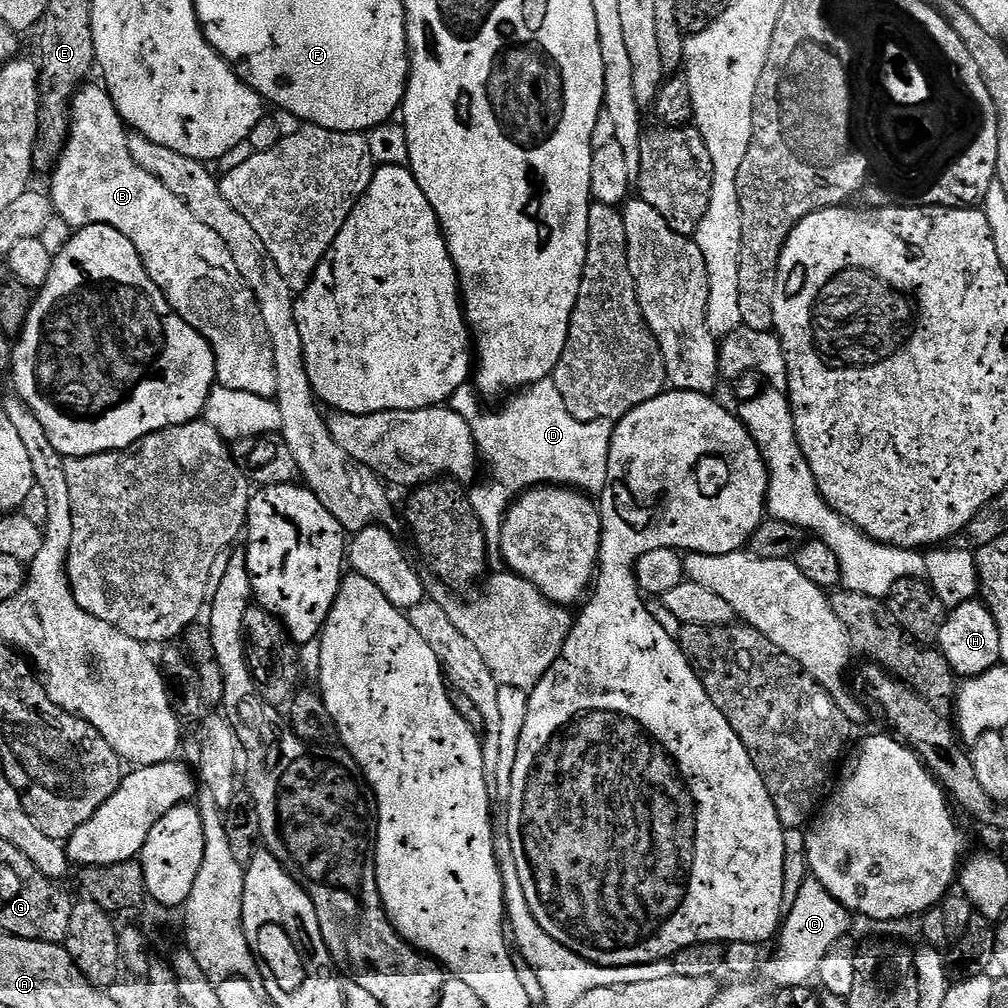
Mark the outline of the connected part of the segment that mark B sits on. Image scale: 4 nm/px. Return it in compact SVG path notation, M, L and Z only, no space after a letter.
M92 83L77 88L72 98L72 124L68 130L68 141L51 173L50 195L55 215L65 219L73 230L91 224L109 224L114 230L126 234L126 238L134 242L134 250L138 250L146 274L150 274L173 310L191 328L198 330L198 334L202 334L202 338L206 338L211 346L216 359L216 384L226 390L275 397L278 374L274 368L274 350L270 346L258 302L246 286L242 274L238 274L238 266L234 266L234 258L226 242L222 242L222 238L218 238L210 226L198 222L178 194L170 194L170 190L166 190L166 186L162 186L154 174L142 170L142 166L134 162L128 145L129 129L116 113L108 89L99 83Z

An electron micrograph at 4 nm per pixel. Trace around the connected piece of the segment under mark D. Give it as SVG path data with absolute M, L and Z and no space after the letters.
M549 378L531 384L529 388L517 391L497 412L484 412L481 397L471 383L466 383L452 395L450 407L458 418L470 426L470 434L474 434L476 455L479 463L488 471L488 481L477 483L476 489L468 492L468 500L474 506L474 514L478 514L478 522L486 538L486 554L488 566L492 570L505 567L502 554L502 526L512 503L520 499L520 495L530 488L541 486L563 486L574 488L585 494L599 494L608 485L608 459L612 445L613 421L595 420L582 422L566 410L566 402L562 402L562 394L558 394L558 386Z

